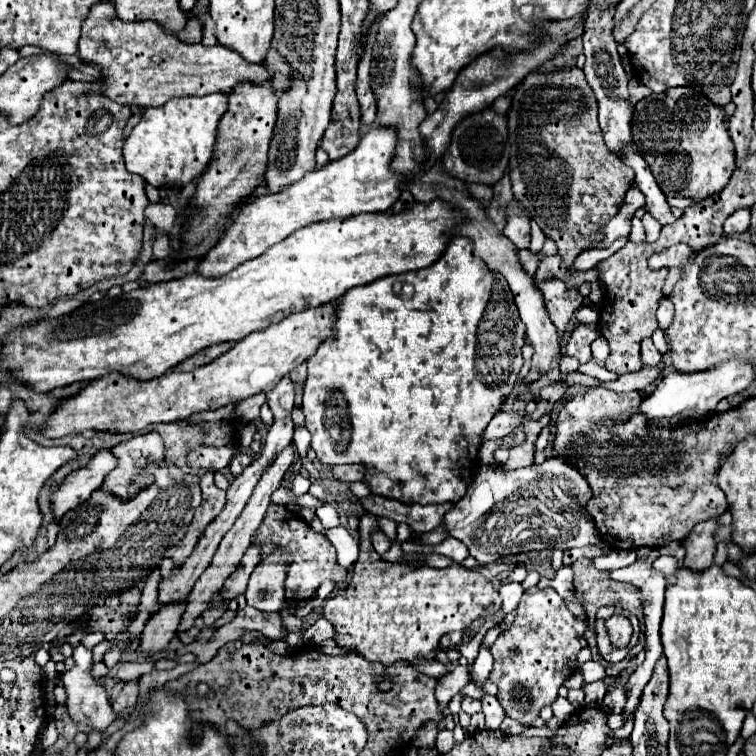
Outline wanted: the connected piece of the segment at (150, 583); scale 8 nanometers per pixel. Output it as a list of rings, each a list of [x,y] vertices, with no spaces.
[[[159,565],[147,578],[145,587],[142,591],[140,606],[143,610],[147,610],[149,614],[153,615],[159,609],[158,604],[158,585],[160,579]]]

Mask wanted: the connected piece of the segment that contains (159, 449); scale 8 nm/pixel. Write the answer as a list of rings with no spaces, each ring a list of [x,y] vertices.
[[[157,430],[137,434],[131,440],[113,446],[113,454],[119,458],[119,464],[117,470],[105,478],[103,490],[109,490],[119,498],[129,498],[137,488],[149,484],[137,476],[143,474],[141,470],[145,468],[147,460],[159,462],[163,458],[163,450],[163,438]]]

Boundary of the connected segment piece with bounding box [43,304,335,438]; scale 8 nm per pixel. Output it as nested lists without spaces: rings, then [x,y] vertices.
[[[325,304],[295,312],[281,322],[235,342],[229,352],[191,372],[169,370],[153,380],[137,380],[119,372],[97,378],[77,396],[61,404],[47,420],[43,432],[47,438],[61,438],[89,428],[107,432],[139,432],[155,422],[185,420],[191,414],[217,410],[259,392],[269,392],[283,376],[303,364],[329,334],[333,334],[333,310],[333,304]]]

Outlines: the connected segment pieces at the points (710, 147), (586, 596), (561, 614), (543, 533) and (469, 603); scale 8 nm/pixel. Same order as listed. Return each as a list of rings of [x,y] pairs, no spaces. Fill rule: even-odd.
[[[675,86],[661,94],[651,94],[639,100],[635,104],[631,120],[631,136],[633,146],[641,150],[641,156],[649,164],[665,196],[691,196],[695,200],[703,200],[723,190],[731,178],[731,172],[735,170],[735,152],[729,130],[725,126],[725,110],[713,104],[705,94],[701,94],[693,86]]]
[[[579,558],[577,562],[573,562],[573,574],[575,574],[575,578],[573,578],[573,586],[575,586],[575,596],[577,596],[577,600],[585,606],[585,612],[587,612],[587,620],[593,620],[595,618],[595,612],[602,606],[609,606],[609,604],[613,604],[613,606],[623,608],[623,610],[629,610],[631,614],[635,614],[635,616],[639,616],[639,623],[641,628],[641,635],[639,638],[639,642],[635,647],[633,647],[625,660],[621,660],[621,662],[617,662],[617,664],[611,664],[611,662],[605,662],[603,658],[601,658],[601,654],[599,654],[599,650],[597,650],[596,646],[596,634],[595,630],[592,628],[588,628],[584,637],[588,642],[588,646],[591,648],[591,652],[593,652],[593,660],[597,660],[597,662],[601,662],[603,666],[605,666],[605,670],[607,670],[607,676],[617,676],[625,666],[628,665],[628,661],[634,658],[640,651],[645,649],[645,624],[643,618],[643,602],[641,602],[641,590],[635,590],[635,586],[633,584],[625,584],[625,582],[615,582],[615,580],[611,580],[609,578],[609,572],[603,572],[603,570],[597,570],[595,566],[593,566],[593,562],[589,560],[589,558]]]
[[[531,586],[523,592],[511,628],[499,634],[497,642],[491,646],[495,666],[489,680],[499,686],[497,698],[509,718],[515,718],[529,728],[533,720],[539,718],[541,708],[555,702],[561,684],[577,670],[581,642],[573,624],[575,616],[553,588]]]
[[[549,458],[539,466],[533,464],[513,472],[503,472],[501,466],[493,464],[477,472],[465,498],[445,514],[443,522],[449,534],[469,548],[473,558],[489,564],[509,554],[597,544],[601,538],[585,510],[589,498],[587,480],[561,458]]]
[[[363,514],[359,524],[359,538],[361,538],[361,554],[359,560],[353,566],[351,580],[347,588],[339,588],[335,596],[325,600],[323,616],[335,626],[337,636],[335,642],[343,648],[353,648],[361,656],[365,656],[371,662],[381,662],[385,666],[407,660],[413,662],[417,656],[435,658],[435,652],[439,648],[439,640],[443,634],[451,630],[463,630],[467,628],[477,616],[491,616],[501,608],[501,596],[491,586],[491,582],[479,574],[473,572],[457,562],[453,562],[447,568],[431,568],[431,566],[407,566],[401,562],[385,562],[379,558],[373,550],[371,536],[379,532],[377,516]]]

